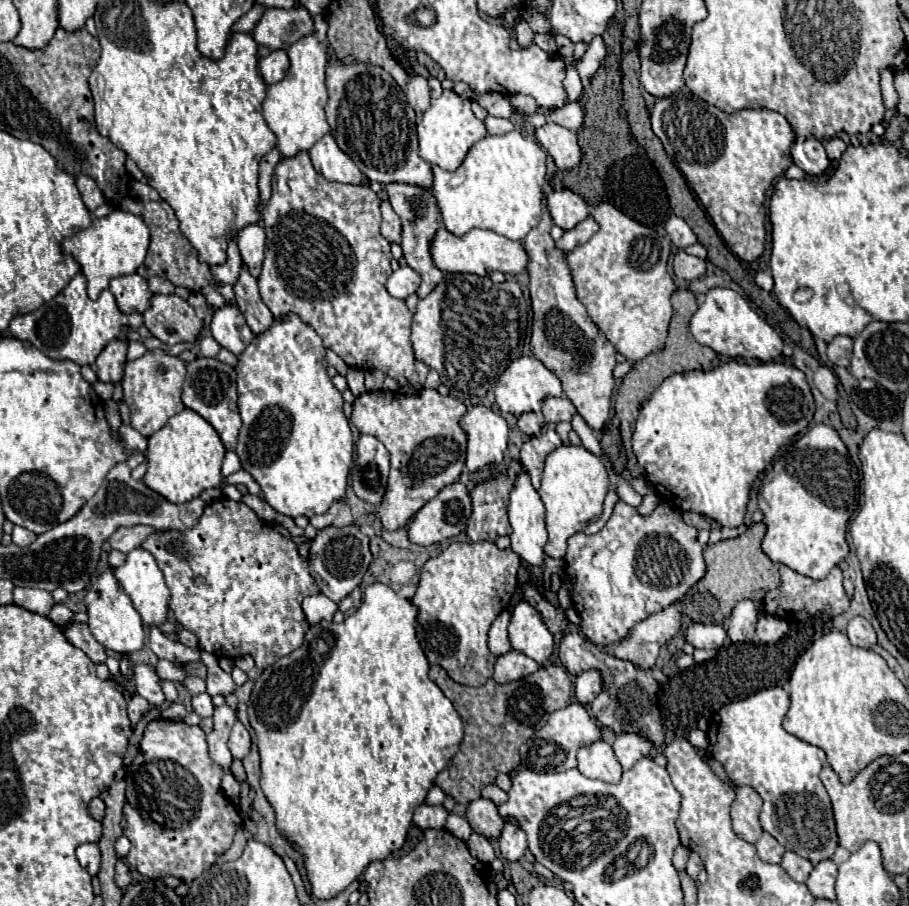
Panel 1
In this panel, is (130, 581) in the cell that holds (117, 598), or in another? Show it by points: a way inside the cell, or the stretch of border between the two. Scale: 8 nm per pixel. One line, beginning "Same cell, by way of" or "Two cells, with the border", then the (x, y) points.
Two cells, with the border (115, 569), (114, 576), (118, 579), (122, 590), (130, 596), (134, 608), (140, 613), (143, 627), (147, 630)

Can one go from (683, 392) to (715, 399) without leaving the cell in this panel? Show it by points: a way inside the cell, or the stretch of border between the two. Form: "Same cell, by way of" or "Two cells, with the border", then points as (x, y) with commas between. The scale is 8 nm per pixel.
Same cell, by way of (700, 405)

